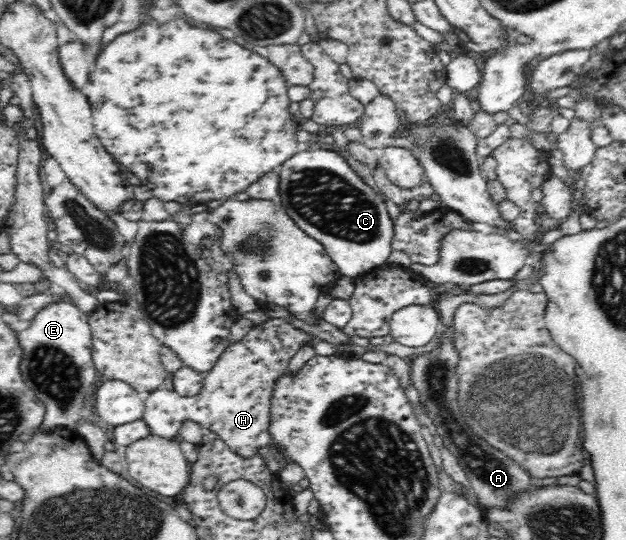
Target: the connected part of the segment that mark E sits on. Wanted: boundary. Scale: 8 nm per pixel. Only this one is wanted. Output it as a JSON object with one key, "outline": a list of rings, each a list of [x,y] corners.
{"outline":[[[67,299],[50,301],[45,307],[29,321],[28,328],[16,333],[22,349],[22,378],[46,404],[46,416],[40,427],[74,429],[80,418],[84,418],[80,414],[84,408],[84,398],[92,392],[94,380],[97,379],[97,368],[91,359],[91,326],[87,321],[88,316]]]}

